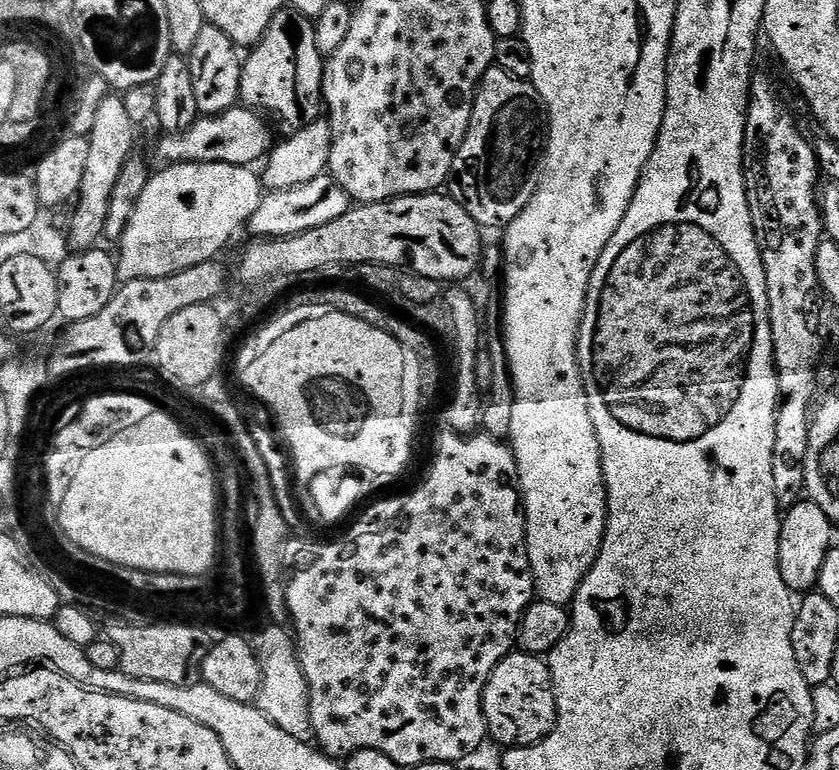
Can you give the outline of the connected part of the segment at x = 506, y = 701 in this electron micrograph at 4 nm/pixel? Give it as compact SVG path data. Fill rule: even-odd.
M513 650L498 662L486 682L482 703L489 737L505 749L528 748L550 735L556 725L556 695L548 665L523 650Z

